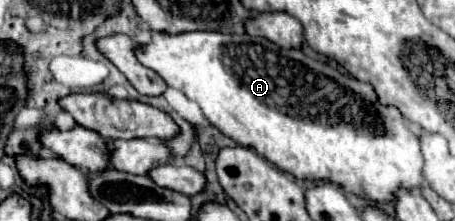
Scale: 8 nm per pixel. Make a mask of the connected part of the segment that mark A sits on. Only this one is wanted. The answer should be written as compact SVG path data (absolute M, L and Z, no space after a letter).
M193 31L193 33L179 33L179 35L169 35L169 33L153 33L153 41L149 45L143 45L141 49L137 49L137 59L153 69L155 73L159 73L163 77L163 81L169 87L175 87L179 91L183 91L191 101L195 101L203 115L211 121L213 127L217 127L223 135L231 137L233 141L237 141L243 147L249 147L253 151L257 151L261 157L269 159L273 165L277 165L281 171L291 173L297 179L303 181L329 181L329 183L337 183L341 185L347 193L355 193L365 197L369 203L373 205L385 205L385 203L395 203L397 191L399 189L407 189L407 191L415 191L421 187L423 183L423 155L421 155L421 143L419 143L419 135L415 135L407 121L403 121L403 115L395 109L395 107L387 107L379 103L375 89L369 83L361 83L351 75L345 75L333 67L329 67L327 63L319 63L315 59L309 59L305 53L295 51L295 49L281 49L275 43L271 43L265 37L251 37L251 35L225 35L219 31Z

